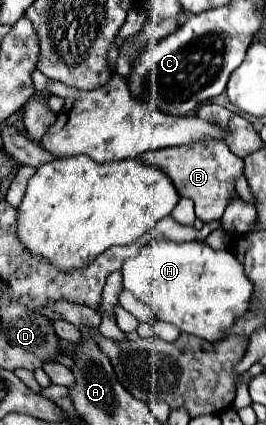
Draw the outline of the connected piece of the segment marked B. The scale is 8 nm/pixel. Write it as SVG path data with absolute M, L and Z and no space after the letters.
M215 141L209 145L197 143L191 147L167 147L159 151L147 151L139 159L147 165L159 167L159 171L163 171L171 179L181 197L193 199L195 215L203 223L221 219L229 203L231 191L235 189L235 179L243 175L243 159L233 155L223 141Z

